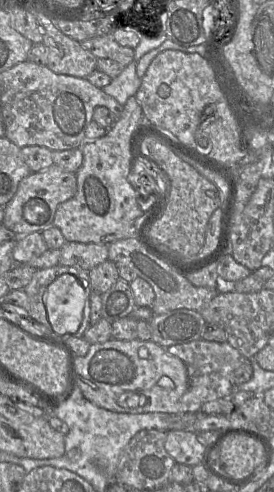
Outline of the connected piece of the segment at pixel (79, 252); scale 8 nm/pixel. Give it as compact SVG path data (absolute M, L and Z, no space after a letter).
M68 242L60 249L59 264L91 270L108 259L109 251L106 244Z

